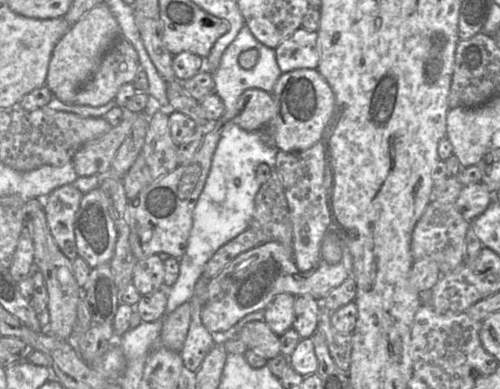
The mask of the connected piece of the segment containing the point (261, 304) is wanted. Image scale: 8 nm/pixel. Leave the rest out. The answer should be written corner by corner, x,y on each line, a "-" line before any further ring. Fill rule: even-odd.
279,242
262,243
238,255
217,276
209,280
207,296
201,312
203,325
212,334
225,333
246,315
265,310
280,294
296,297
310,295
319,302
347,277
352,275
353,259
346,245
342,247
342,258
337,264
329,264
323,258
308,272
298,270
293,247

